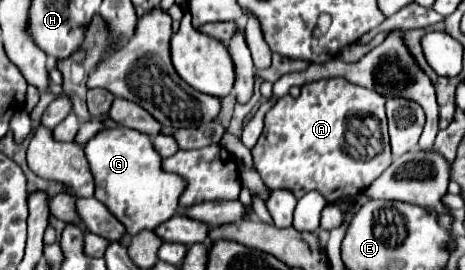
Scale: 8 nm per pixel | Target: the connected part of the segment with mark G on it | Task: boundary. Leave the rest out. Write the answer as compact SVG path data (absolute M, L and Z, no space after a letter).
M127 127L101 129L83 147L95 180L94 196L125 225L129 235L143 229L155 229L177 211L177 199L183 193L183 179L161 171L161 157L151 145L151 137Z

